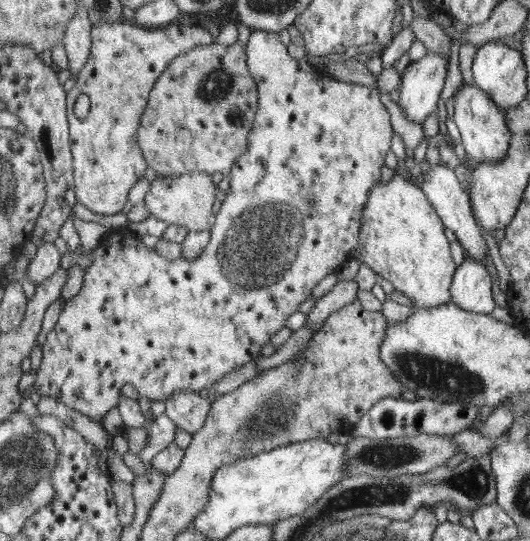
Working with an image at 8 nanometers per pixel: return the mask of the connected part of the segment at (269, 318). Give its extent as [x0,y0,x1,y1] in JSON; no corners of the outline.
[32,30,391,423]

